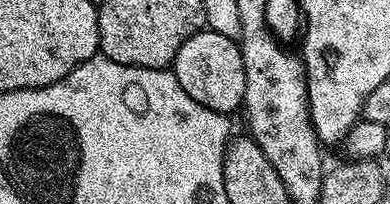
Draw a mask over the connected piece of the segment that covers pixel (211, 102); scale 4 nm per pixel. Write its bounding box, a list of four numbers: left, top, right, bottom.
[173,27,246,115]

